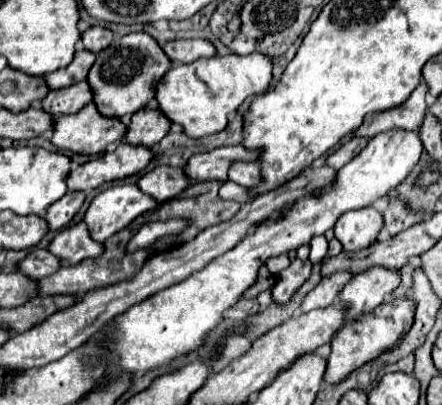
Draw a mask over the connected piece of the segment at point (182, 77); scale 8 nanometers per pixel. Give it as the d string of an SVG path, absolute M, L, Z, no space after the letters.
M235 53L225 57L199 59L191 65L173 67L163 81L157 85L157 103L161 111L173 121L183 125L185 133L193 139L219 133L227 127L229 113L235 113L239 105L253 95L265 93L273 79L273 63L269 57L261 53L249 53L247 57L239 57Z

